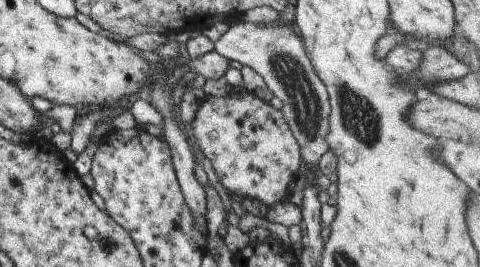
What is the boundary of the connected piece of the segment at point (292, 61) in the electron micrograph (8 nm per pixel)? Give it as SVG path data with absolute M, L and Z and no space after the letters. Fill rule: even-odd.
M237 21L232 26L229 25L227 31L213 43L213 50L229 61L237 61L241 66L250 67L263 78L273 96L281 101L283 107L280 113L299 147L301 163L304 163L309 175L313 175L311 183L315 183L313 187L317 189L317 201L323 204L329 201L333 180L319 171L317 163L328 149L325 137L330 104L325 87L315 74L301 42L287 23L275 27L269 24L259 27L250 22Z

